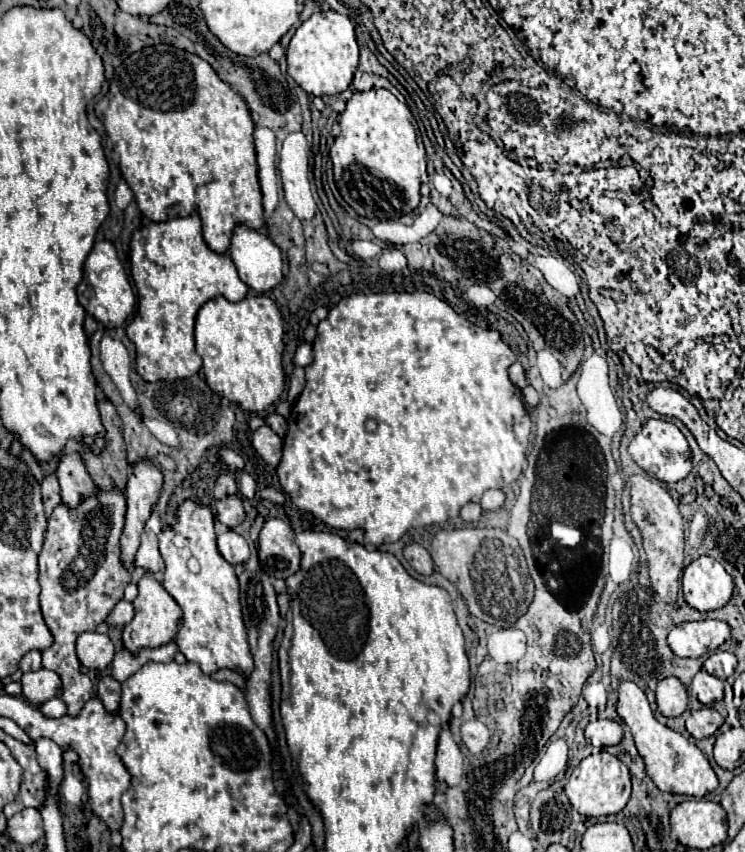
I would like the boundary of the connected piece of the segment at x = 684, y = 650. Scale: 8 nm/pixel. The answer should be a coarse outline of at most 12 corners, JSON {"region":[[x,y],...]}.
{"region":[[723,620],[675,626],[667,642],[681,658],[699,658],[729,638]]}

